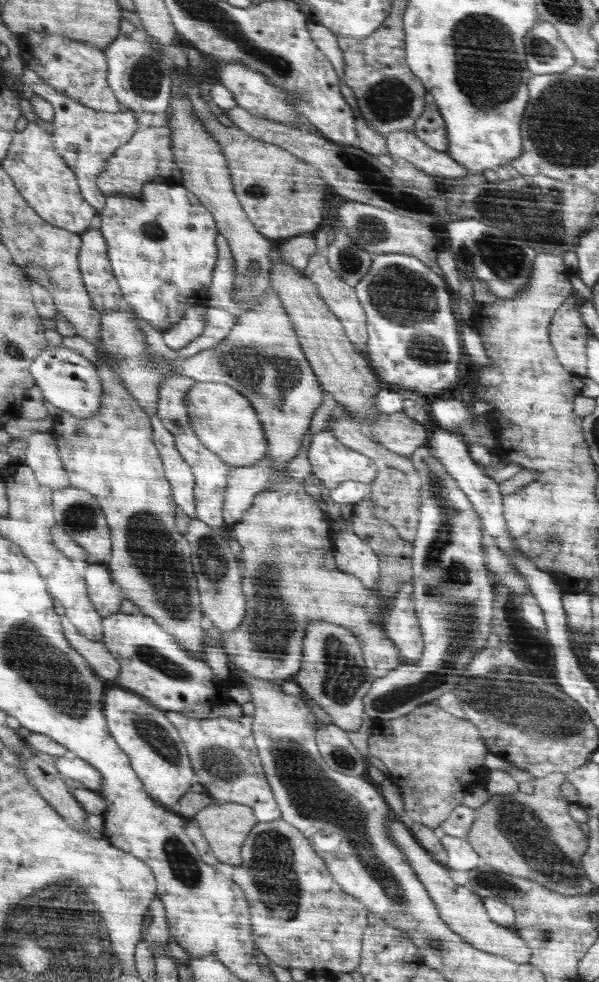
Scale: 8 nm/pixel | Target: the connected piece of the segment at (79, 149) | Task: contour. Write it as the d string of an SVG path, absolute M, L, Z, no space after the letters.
M25 66L24 82L31 86L36 95L43 96L53 102L56 109L56 119L52 122L52 136L58 152L65 157L70 166L78 175L78 182L82 194L95 209L99 211L105 207L108 198L104 196L97 186L98 175L105 171L106 163L121 147L125 147L134 133L139 129L136 111L126 109L115 113L102 112L98 109L88 108L82 101L60 92L50 86L33 68Z

